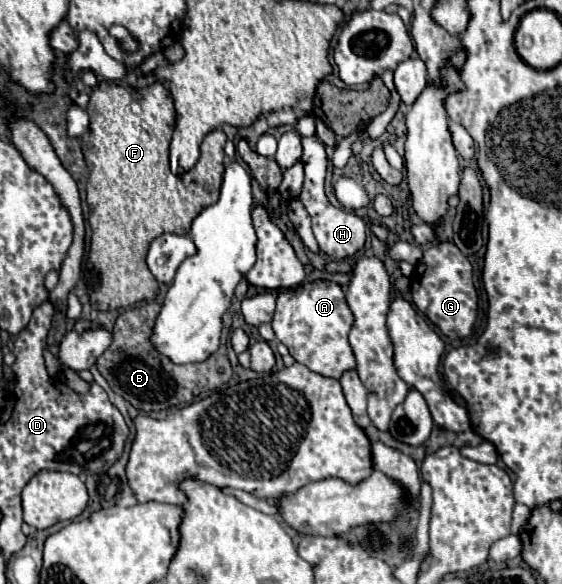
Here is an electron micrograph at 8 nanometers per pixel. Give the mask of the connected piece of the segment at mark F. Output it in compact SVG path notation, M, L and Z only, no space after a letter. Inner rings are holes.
M101 81L89 97L87 113L91 117L91 125L89 131L81 137L81 149L89 169L89 225L91 231L95 231L91 235L89 263L99 273L99 287L91 291L91 303L99 311L113 311L119 307L129 307L143 299L153 299L157 295L159 283L145 265L147 247L155 237L163 233L187 235L191 229L191 221L201 213L201 209L217 201L225 171L223 147L227 137L223 131L211 131L201 145L201 159L197 161L197 165L187 173L175 175L169 166L169 141L175 129L175 107L171 93L161 83L153 83L141 91L135 91L131 87Z

